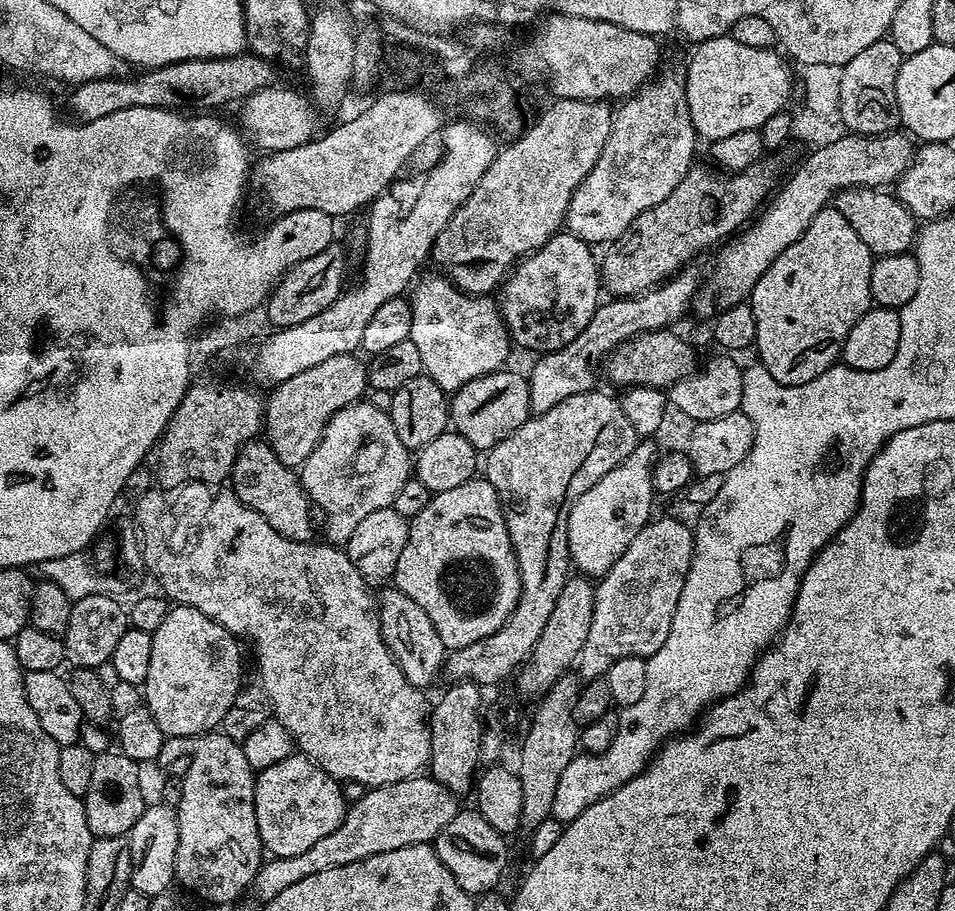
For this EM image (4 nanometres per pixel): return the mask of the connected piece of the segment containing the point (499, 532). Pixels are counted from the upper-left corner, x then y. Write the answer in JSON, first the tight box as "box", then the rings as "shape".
{"box":[394,478,520,650],"shape":[[[473,478],[462,482],[462,486],[454,486],[454,490],[442,490],[435,493],[432,500],[426,502],[425,508],[417,516],[411,517],[406,546],[402,550],[402,555],[398,557],[394,584],[402,594],[406,594],[406,598],[414,598],[414,602],[418,602],[418,606],[422,606],[422,610],[426,610],[426,618],[430,618],[430,622],[434,622],[434,630],[438,630],[438,638],[442,638],[445,649],[448,650],[470,646],[482,638],[490,638],[490,634],[497,632],[508,621],[510,614],[516,608],[516,603],[520,601],[520,575],[518,574],[516,555],[510,542],[510,534],[506,530],[504,505],[501,504],[494,486],[490,486],[487,478]]]}

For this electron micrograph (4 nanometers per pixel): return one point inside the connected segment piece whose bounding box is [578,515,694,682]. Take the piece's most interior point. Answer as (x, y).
(635, 601)

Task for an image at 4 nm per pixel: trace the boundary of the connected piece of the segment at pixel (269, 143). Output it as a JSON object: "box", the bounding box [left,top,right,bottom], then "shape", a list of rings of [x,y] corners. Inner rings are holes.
{"box":[239,86,317,153],"shape":[[[269,86],[258,90],[245,97],[240,108],[239,127],[250,137],[251,143],[264,148],[265,153],[278,150],[290,150],[294,146],[307,144],[317,135],[316,115],[317,109],[313,101],[307,95],[295,92],[292,88],[280,88],[281,86]]]}

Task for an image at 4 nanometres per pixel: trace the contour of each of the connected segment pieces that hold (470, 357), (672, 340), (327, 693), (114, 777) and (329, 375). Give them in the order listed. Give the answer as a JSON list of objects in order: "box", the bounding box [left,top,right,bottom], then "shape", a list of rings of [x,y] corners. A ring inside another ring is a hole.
[{"box":[408,274,510,394],"shape":[[[443,274],[422,280],[410,292],[412,325],[408,339],[418,346],[423,375],[451,394],[474,378],[501,371],[507,365],[510,337],[499,303],[491,295],[468,295]]]},{"box":[602,330,698,389],"shape":[[[661,330],[658,332],[642,332],[631,340],[623,340],[618,347],[606,357],[602,364],[602,372],[608,375],[608,380],[612,384],[620,384],[621,389],[631,388],[637,384],[650,386],[651,388],[669,389],[679,380],[686,379],[693,372],[697,371],[698,360],[696,364],[696,352],[680,336],[675,336],[675,331]]]},{"box":[134,486,432,788],"shape":[[[153,486],[146,494],[142,494],[140,498],[134,502],[134,524],[138,529],[139,537],[139,546],[140,546],[140,558],[143,564],[143,567],[148,567],[148,572],[153,576],[154,579],[160,583],[159,591],[163,593],[169,601],[175,602],[180,606],[187,606],[193,608],[194,610],[202,610],[202,614],[206,614],[214,622],[218,622],[226,631],[232,633],[233,636],[237,638],[245,638],[244,636],[249,636],[252,639],[252,644],[256,647],[256,668],[260,671],[260,677],[258,677],[258,683],[264,692],[270,698],[272,703],[271,715],[278,722],[282,722],[282,726],[286,726],[286,730],[290,730],[292,735],[293,745],[303,755],[309,756],[313,762],[316,763],[322,770],[326,770],[326,774],[330,774],[334,779],[347,782],[349,780],[352,784],[364,784],[368,788],[377,788],[383,784],[389,784],[390,782],[402,782],[406,778],[411,776],[419,776],[425,771],[426,765],[429,763],[430,757],[432,755],[432,739],[430,738],[430,726],[428,725],[428,718],[430,715],[430,700],[426,697],[425,689],[416,688],[410,682],[406,682],[406,674],[400,668],[400,663],[394,659],[392,652],[384,644],[384,639],[380,633],[380,609],[378,607],[378,596],[374,591],[372,593],[373,585],[369,581],[364,579],[364,575],[358,570],[358,566],[354,566],[354,562],[350,562],[347,551],[343,547],[333,546],[327,542],[321,542],[321,544],[316,544],[317,542],[309,542],[307,540],[291,540],[286,538],[282,534],[278,534],[278,530],[274,530],[274,526],[270,526],[270,522],[266,522],[266,518],[262,518],[262,514],[258,514],[254,510],[250,510],[250,506],[246,506],[236,497],[235,492],[231,490],[225,490],[225,492],[220,492],[208,505],[204,508],[204,513],[200,516],[200,525],[197,526],[196,532],[192,532],[192,500],[188,496],[184,496],[180,500],[180,505],[177,508],[172,508],[172,496],[168,490],[161,490],[159,487]]]},{"box":[82,750,146,837],"shape":[[[119,750],[97,752],[94,758],[94,775],[90,778],[90,790],[82,797],[86,822],[93,837],[127,836],[134,822],[142,818],[146,807],[144,788],[140,785],[141,765],[126,758]]]},{"box":[262,354,369,469],"shape":[[[349,354],[326,358],[326,362],[310,366],[310,370],[294,374],[294,378],[286,378],[286,382],[275,385],[269,391],[272,393],[267,393],[262,432],[266,443],[287,468],[299,469],[310,458],[314,446],[318,446],[330,418],[347,404],[357,403],[363,397],[360,395],[369,391],[368,370],[365,361],[358,357]]]}]

